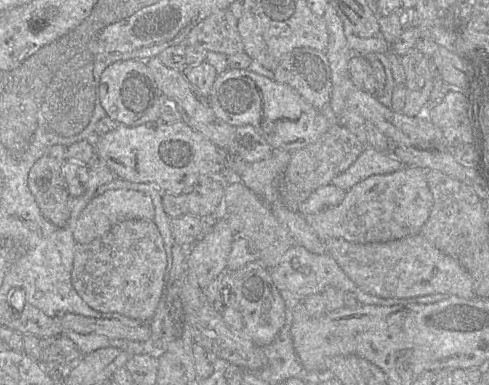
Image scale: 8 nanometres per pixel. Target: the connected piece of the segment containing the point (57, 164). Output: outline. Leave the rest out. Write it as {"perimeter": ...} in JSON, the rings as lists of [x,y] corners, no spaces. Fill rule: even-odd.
{"perimeter":[[[66,146],[48,149],[28,173],[28,187],[42,214],[55,226],[65,227],[69,222],[74,197],[70,194],[63,165]]]}

